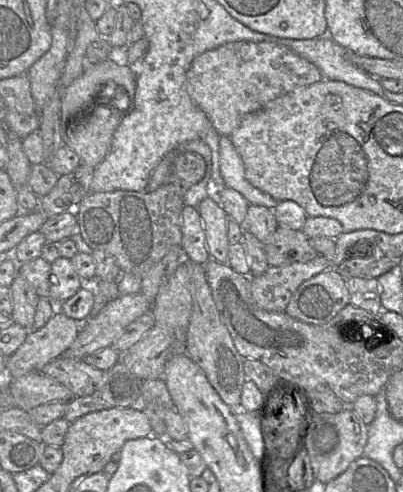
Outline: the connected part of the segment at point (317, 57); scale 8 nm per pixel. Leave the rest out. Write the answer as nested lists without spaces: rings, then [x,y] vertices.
[[[322,37],[309,40],[288,39],[288,43],[293,46],[286,47],[316,66],[323,79],[344,82],[384,98],[385,90],[380,84],[381,79],[354,66],[349,61],[349,52],[333,40]]]

